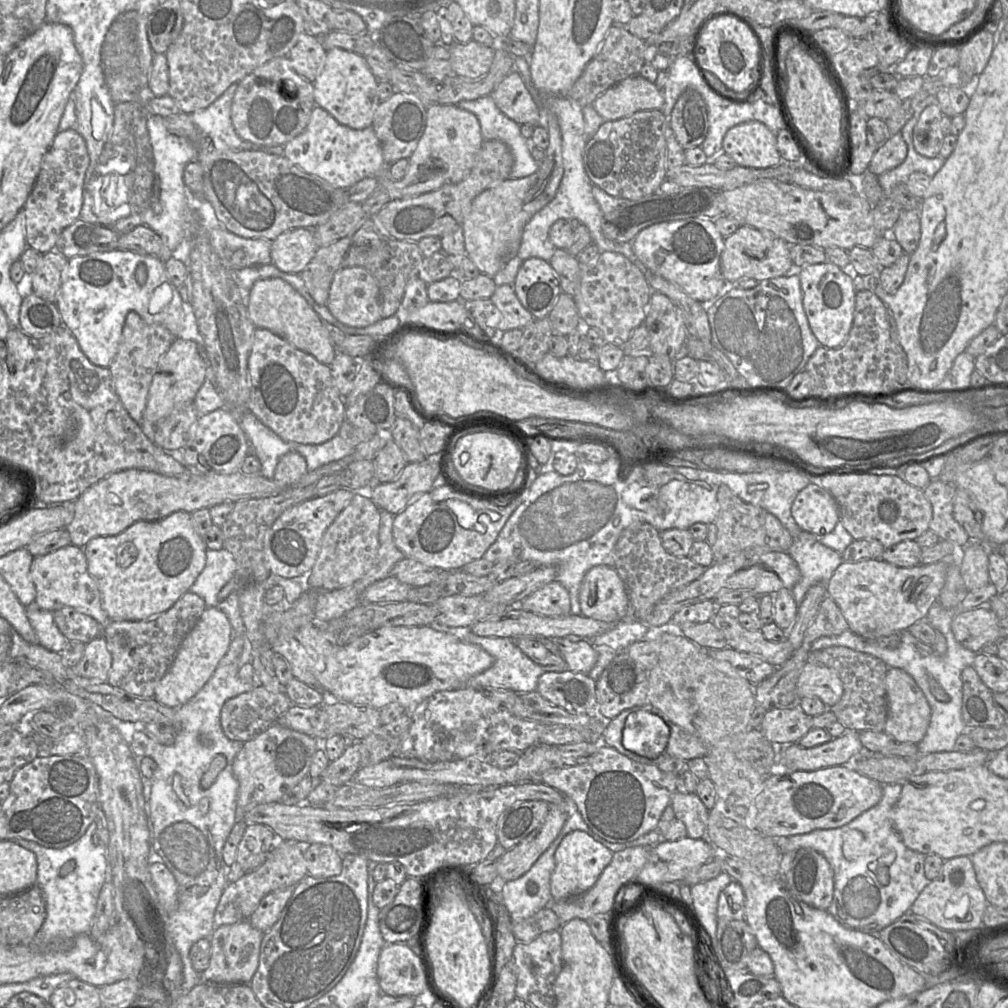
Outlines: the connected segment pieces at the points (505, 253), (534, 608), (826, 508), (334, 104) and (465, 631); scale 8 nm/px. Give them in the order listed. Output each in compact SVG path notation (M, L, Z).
M541 102L541 125L547 129L549 145L539 169L525 178L508 178L480 193L472 201L470 211L461 225L466 255L479 272L486 276L494 277L509 260L517 255L525 225L555 197L559 188L564 172L562 137L556 116L543 102Z
M557 580L536 590L517 606L526 611L546 616L564 616L571 613L569 591Z
M809 484L796 496L791 514L805 532L823 537L840 521L840 511L835 498L824 488Z
M333 48L327 51L325 65L313 82L315 104L329 112L340 124L352 129L364 129L372 126L381 102L377 95L378 82L362 55Z
M430 624L438 630L456 635L460 640L476 644L485 649L494 658L493 665L487 670L471 677L464 686L479 688L481 686L492 686L501 689L512 690L516 693L526 693L537 690L539 677L546 672L562 672L567 669L565 665L542 666L531 660L518 646L512 638L497 636L479 636L471 628L448 627L445 625Z

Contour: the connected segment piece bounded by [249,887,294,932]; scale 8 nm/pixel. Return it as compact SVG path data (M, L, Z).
M286 887L267 894L250 916L250 924L261 932L267 932L279 919L293 891L294 887Z

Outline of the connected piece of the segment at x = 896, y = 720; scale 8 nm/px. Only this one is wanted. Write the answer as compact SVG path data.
M891 667L885 676L888 706L884 732L898 743L918 744L925 736L931 721L931 707L915 680L906 671Z

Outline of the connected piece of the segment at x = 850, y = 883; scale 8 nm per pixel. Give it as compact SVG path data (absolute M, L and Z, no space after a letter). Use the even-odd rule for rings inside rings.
M901 783L883 785L883 795L879 803L842 827L835 829L817 829L807 834L774 839L781 853L796 852L801 848L811 848L821 853L829 862L834 872L834 894L831 905L827 910L828 913L841 925L870 935L878 935L882 929L910 911L912 904L920 892L930 882L924 874L926 855L909 849L894 828L892 811L900 798L901 791ZM852 829L862 832L864 841L858 851L858 857L854 861L848 861L842 852L843 835Z

